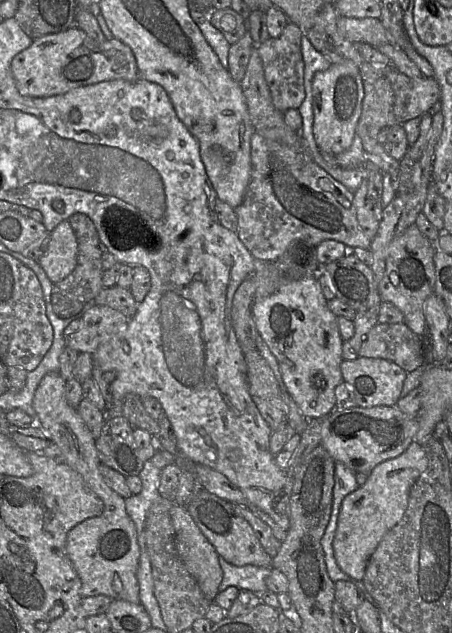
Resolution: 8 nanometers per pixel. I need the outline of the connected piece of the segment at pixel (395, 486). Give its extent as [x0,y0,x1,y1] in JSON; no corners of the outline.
[333,442,428,581]

